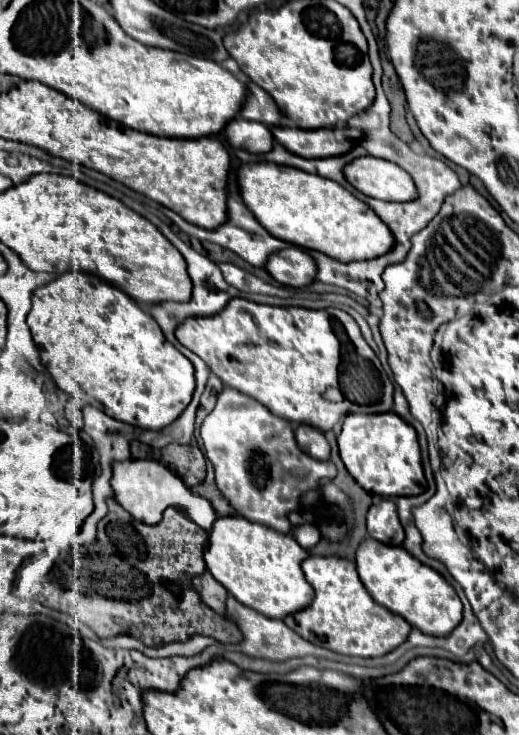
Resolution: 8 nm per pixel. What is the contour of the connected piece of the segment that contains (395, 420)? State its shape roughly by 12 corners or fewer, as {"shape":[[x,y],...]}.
{"shape":[[396,412],[348,414],[344,466],[366,492],[426,490],[416,430]]}

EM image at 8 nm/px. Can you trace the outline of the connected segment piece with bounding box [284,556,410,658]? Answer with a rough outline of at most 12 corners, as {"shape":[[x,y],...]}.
{"shape":[[308,556],[314,588],[284,618],[334,652],[384,656],[410,624],[374,602],[354,562]]}

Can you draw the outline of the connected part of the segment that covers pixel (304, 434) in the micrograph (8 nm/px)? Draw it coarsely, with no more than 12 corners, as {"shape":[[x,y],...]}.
{"shape":[[300,424],[294,434],[302,452],[330,458],[322,430]]}

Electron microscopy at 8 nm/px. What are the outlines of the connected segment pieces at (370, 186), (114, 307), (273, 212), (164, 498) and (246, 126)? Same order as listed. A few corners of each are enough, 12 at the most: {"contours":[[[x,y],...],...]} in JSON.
{"contours":[[[362,156],[344,178],[364,196],[406,202],[412,178],[398,164]],[[94,274],[34,290],[58,388],[114,420],[172,424],[192,362]],[[292,166],[238,168],[270,234],[352,262],[394,244],[374,210]],[[158,460],[112,462],[114,498],[140,522],[168,506],[200,528],[218,518]],[[230,120],[224,134],[232,148],[264,154],[274,144],[268,126]]]}

